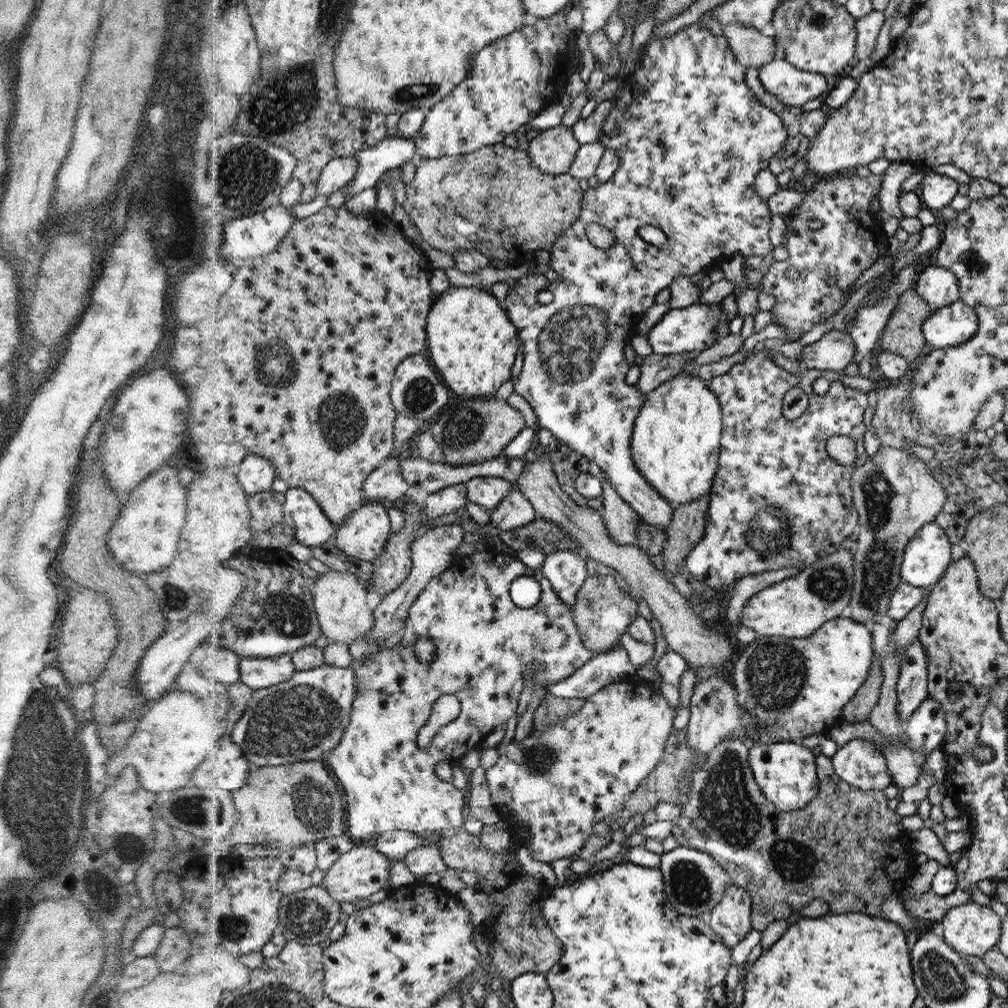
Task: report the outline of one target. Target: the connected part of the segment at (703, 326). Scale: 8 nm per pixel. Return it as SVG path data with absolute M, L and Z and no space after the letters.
M695 302L686 308L674 308L663 314L663 317L647 334L648 344L654 354L679 355L684 352L702 352L717 342L716 327L721 315L720 305L708 305Z

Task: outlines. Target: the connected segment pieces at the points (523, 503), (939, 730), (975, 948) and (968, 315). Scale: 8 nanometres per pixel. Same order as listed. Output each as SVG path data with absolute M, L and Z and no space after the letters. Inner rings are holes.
M513 484L511 492L493 509L489 523L500 531L512 531L537 518L535 507Z
M928 697L905 726L906 746L914 752L931 754L946 739L947 716L942 706Z
M975 902L951 908L939 923L944 940L961 956L982 958L1000 936L1000 916Z
M960 299L935 309L923 325L927 344L934 349L968 342L980 328L975 309Z

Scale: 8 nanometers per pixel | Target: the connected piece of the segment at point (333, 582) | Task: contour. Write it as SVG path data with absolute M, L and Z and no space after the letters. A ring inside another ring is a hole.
M328 570L321 575L313 588L316 610L323 625L323 634L330 642L352 644L375 629L377 618L375 610L368 604L366 584L348 571Z

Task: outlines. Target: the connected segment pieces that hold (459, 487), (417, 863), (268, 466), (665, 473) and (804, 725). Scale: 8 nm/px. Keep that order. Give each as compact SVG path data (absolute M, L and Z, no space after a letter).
M458 483L454 486L430 494L423 509L429 516L429 522L423 526L423 532L428 530L429 523L444 514L452 514L458 509L464 510L467 502L467 488L465 483Z
M440 843L423 844L420 848L408 854L404 860L412 869L412 872L416 874L419 884L428 884L422 880L422 878L426 878L426 874L444 872L449 867L443 857Z
M250 454L242 463L240 482L250 495L272 491L277 477L277 466L271 458Z
M685 369L647 393L635 418L631 455L639 472L676 506L708 495L722 450L723 409L708 383Z
M835 618L824 623L816 636L794 640L779 636L757 636L754 642L745 645L740 657L734 664L734 684L737 692L737 702L744 708L746 714L754 716L757 721L757 731L760 734L760 744L776 744L778 742L795 742L798 738L808 739L810 734L818 734L829 728L832 722L837 722L842 708L859 689L866 683L868 670L872 664L872 636L864 623L852 622L849 618Z

